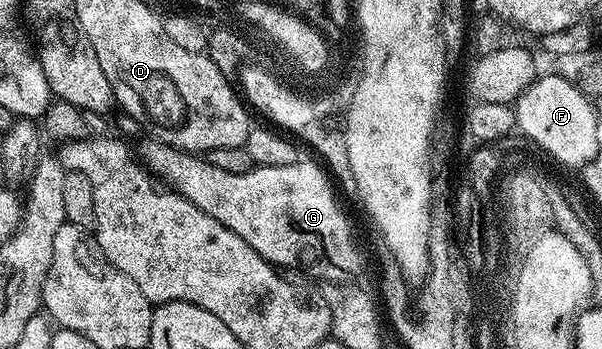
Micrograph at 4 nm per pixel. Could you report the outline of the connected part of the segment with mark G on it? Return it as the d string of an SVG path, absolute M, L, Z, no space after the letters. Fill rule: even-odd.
M154 144L147 149L146 168L173 186L202 213L229 227L229 231L249 243L249 247L253 247L253 251L257 251L257 255L261 255L269 264L284 270L300 269L319 281L351 281L362 271L363 257L351 238L351 225L335 202L335 193L327 182L328 174L322 168L319 170L313 162L300 159L289 167L261 165L241 175L233 175L233 171L221 171L221 167L213 167L200 156L180 152L170 145Z

